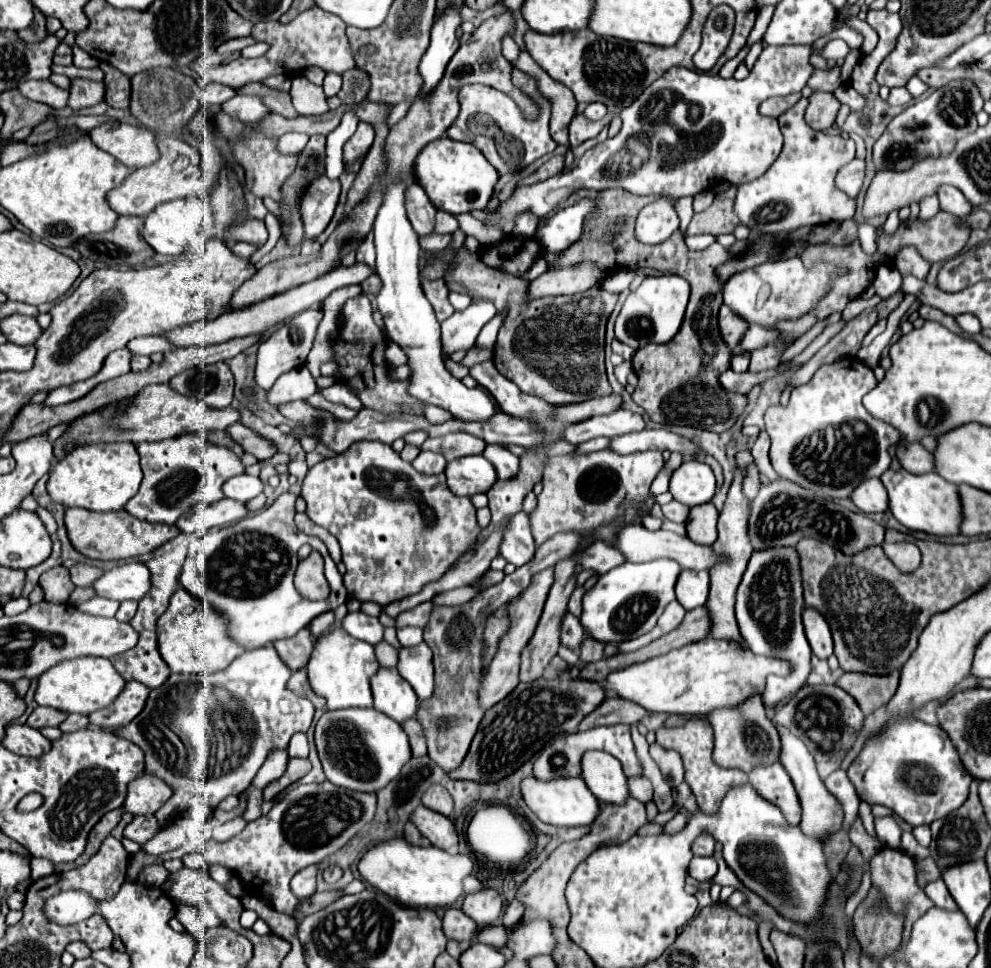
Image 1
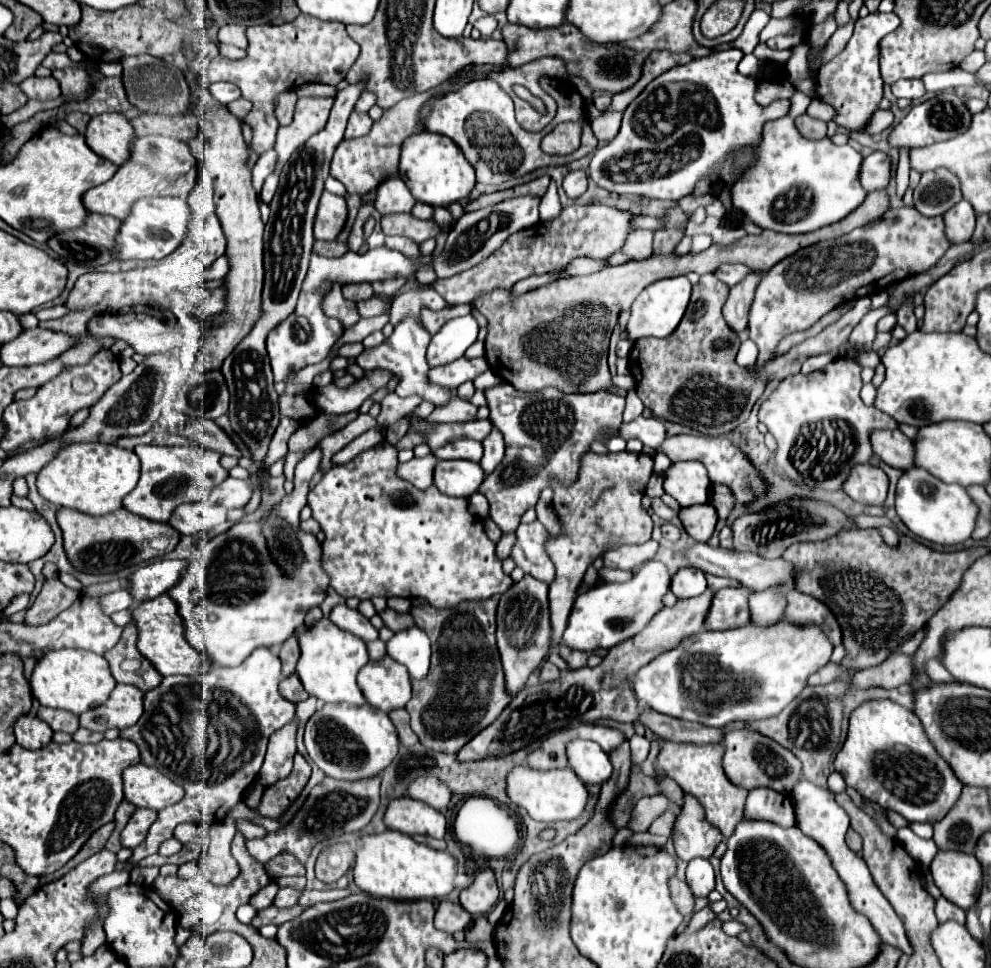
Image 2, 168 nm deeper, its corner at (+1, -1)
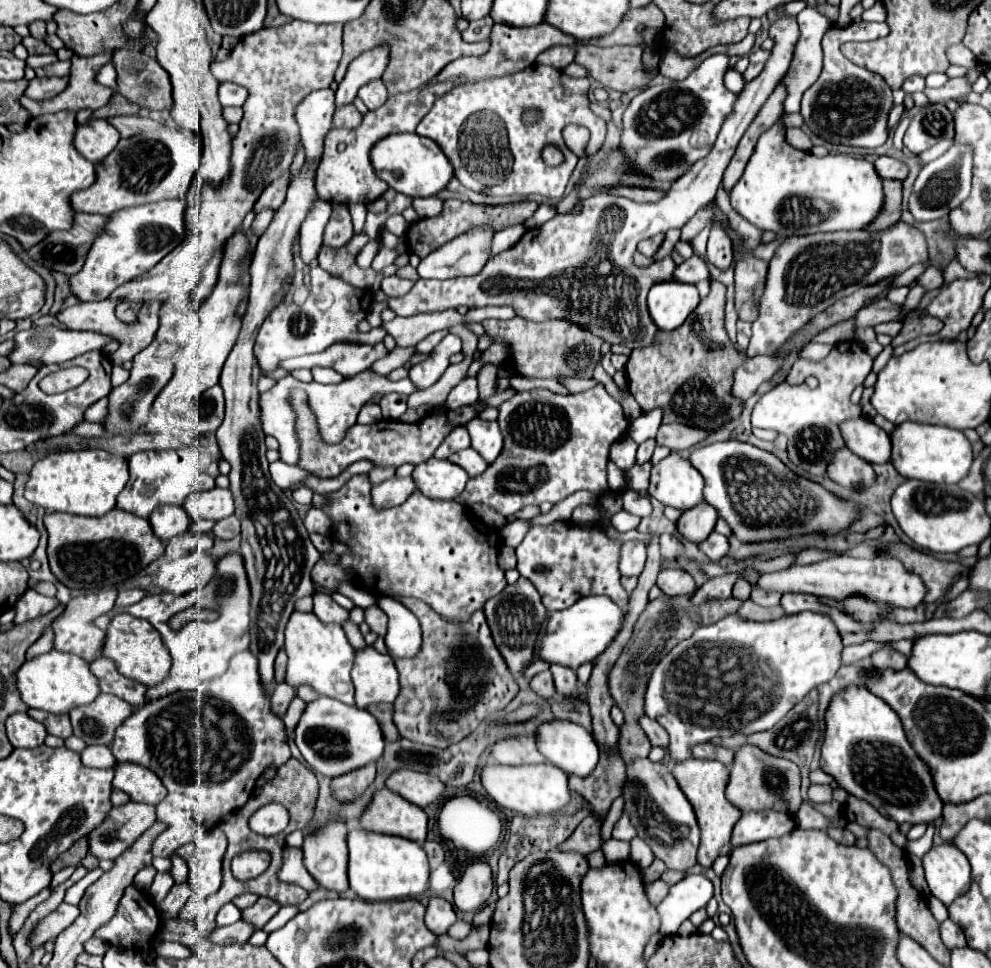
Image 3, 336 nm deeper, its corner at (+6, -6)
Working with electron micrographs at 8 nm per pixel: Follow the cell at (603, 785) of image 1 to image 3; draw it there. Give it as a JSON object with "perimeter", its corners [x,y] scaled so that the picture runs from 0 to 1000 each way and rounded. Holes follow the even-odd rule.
{"perimeter":[[[560,743],[560,745],[550,745],[540,753],[540,761],[542,761],[542,774],[544,778],[558,790],[562,790],[564,794],[568,794],[572,801],[594,801],[598,796],[598,792],[602,790],[604,784],[604,776],[602,776],[602,768],[598,763],[598,759],[578,747],[578,745],[570,745],[570,743]]]}

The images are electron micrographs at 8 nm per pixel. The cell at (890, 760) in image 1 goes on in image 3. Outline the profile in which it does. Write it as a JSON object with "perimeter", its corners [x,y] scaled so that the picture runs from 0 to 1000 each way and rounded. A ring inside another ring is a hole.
{"perimeter":[[[857,708],[841,718],[832,735],[832,763],[826,790],[855,819],[873,825],[889,842],[905,850],[937,850],[950,844],[952,827],[943,817],[937,792],[917,770],[909,743],[873,710]]]}

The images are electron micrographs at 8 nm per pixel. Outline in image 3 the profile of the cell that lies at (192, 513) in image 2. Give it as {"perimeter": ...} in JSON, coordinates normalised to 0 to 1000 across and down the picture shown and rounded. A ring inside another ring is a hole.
{"perimeter":[[[160,522],[150,532],[150,540],[154,544],[154,551],[162,559],[171,559],[173,555],[187,551],[193,542],[191,534],[187,532],[187,526],[179,524],[179,522]]]}

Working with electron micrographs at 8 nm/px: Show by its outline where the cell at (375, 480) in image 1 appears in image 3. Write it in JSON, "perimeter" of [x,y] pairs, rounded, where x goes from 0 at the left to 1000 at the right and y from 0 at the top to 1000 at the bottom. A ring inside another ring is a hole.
{"perimeter":[[[370,491],[354,493],[342,507],[328,511],[332,522],[326,526],[338,542],[336,569],[326,573],[316,586],[316,600],[332,611],[340,611],[342,600],[360,600],[366,608],[374,608],[378,617],[405,615],[421,617],[433,623],[449,642],[471,642],[479,631],[487,629],[489,621],[504,615],[510,606],[510,590],[502,584],[504,571],[504,549],[485,540],[477,528],[461,518],[433,515],[425,507],[417,507],[409,520],[397,526],[380,528],[374,524],[374,501]]]}

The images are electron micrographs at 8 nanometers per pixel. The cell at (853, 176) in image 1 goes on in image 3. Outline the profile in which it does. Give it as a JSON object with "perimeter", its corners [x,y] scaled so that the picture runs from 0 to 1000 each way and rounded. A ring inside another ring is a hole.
{"perimeter":[[[887,162],[883,166],[883,175],[889,181],[889,185],[915,185],[917,173],[913,166],[901,164],[901,162]]]}

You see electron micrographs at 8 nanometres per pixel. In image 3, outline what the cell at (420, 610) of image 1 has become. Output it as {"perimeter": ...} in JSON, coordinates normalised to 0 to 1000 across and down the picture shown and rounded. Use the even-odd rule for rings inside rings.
{"perimeter":[[[374,625],[370,627],[370,646],[374,648],[374,652],[386,658],[391,654],[391,635],[380,625]]]}

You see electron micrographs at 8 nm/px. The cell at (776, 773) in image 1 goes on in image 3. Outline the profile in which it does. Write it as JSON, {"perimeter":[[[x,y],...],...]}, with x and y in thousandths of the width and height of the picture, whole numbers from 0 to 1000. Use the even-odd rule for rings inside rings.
{"perimeter":[[[784,838],[750,840],[740,854],[738,875],[756,873],[760,869],[772,869],[776,865],[790,865],[802,856],[802,848],[796,842]]]}

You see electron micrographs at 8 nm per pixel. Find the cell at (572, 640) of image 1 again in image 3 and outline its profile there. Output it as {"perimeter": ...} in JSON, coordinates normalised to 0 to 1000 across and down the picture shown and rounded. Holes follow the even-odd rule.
{"perimeter":[[[558,687],[556,689],[556,695],[558,695],[558,706],[560,706],[560,712],[562,716],[568,720],[568,722],[582,722],[584,720],[584,714],[582,714],[582,697],[578,691],[570,691],[570,689],[562,689]]]}

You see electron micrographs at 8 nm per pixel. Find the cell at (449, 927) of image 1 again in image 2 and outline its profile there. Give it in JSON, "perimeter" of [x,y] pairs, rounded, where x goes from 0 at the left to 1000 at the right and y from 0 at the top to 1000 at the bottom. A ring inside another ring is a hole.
{"perimeter":[[[454,930],[444,932],[438,948],[438,957],[450,965],[470,961],[474,952],[476,952],[476,946],[470,944],[470,940],[466,940],[464,934],[456,934]]]}

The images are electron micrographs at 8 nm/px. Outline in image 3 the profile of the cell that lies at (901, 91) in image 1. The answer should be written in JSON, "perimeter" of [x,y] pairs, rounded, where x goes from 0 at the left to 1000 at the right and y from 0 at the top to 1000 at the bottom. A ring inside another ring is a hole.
{"perimeter":[[[921,77],[911,86],[913,96],[925,96],[925,94],[931,94],[931,92],[933,92],[933,80],[929,80],[929,77]]]}

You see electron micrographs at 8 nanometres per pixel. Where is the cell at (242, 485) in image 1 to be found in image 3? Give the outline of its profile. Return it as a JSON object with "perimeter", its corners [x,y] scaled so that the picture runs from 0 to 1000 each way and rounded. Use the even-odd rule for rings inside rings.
{"perimeter":[[[213,505],[213,507],[201,507],[189,513],[185,526],[189,528],[193,538],[223,538],[231,532],[235,532],[237,522],[235,522],[235,511],[231,505]]]}

